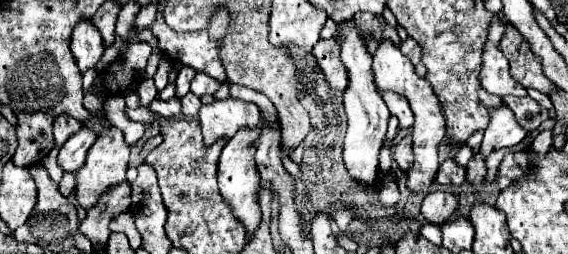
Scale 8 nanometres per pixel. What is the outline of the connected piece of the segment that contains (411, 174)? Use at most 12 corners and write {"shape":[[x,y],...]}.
{"shape":[[400,49],[374,53],[378,89],[412,113],[414,163],[406,187],[426,195],[446,135],[442,103]]}

